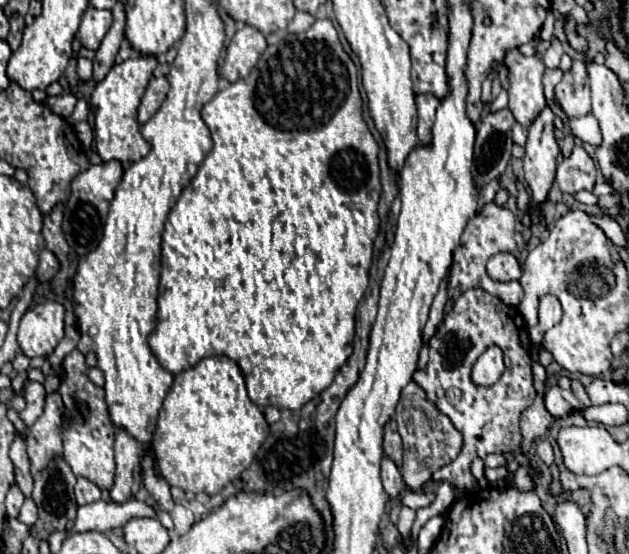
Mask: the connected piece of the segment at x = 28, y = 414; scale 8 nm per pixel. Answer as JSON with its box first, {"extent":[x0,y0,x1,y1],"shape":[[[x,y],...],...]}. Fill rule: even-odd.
{"extent":[21,381,45,427],"shape":[[[31,381],[27,385],[27,391],[25,391],[25,401],[27,401],[27,407],[21,413],[21,419],[25,421],[27,427],[31,427],[43,413],[43,407],[45,407],[45,387],[41,383]]]}

